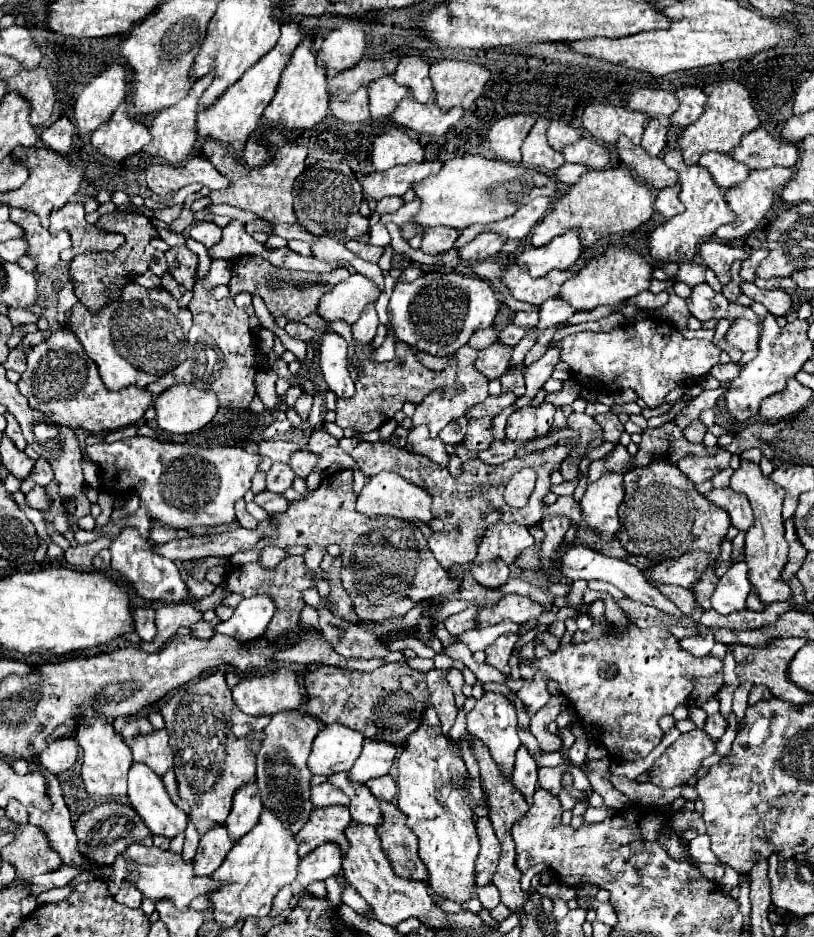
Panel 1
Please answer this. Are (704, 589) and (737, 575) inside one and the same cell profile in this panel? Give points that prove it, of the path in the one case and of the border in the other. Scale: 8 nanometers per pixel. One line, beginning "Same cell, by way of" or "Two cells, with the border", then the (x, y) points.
Two cells, with the border (712, 609), (711, 597), (712, 594), (714, 594), (715, 592), (719, 579)

